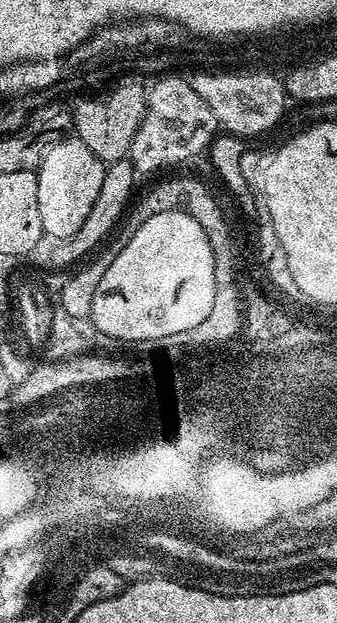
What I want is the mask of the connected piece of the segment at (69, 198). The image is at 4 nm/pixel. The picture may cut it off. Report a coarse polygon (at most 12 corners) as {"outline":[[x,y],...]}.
{"outline":[[58,140],[36,169],[43,228],[71,238],[106,171],[81,140]]}

